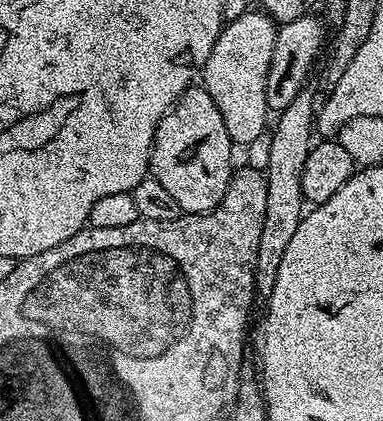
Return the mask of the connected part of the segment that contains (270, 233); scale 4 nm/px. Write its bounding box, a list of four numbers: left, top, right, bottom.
[254,86,317,302]

